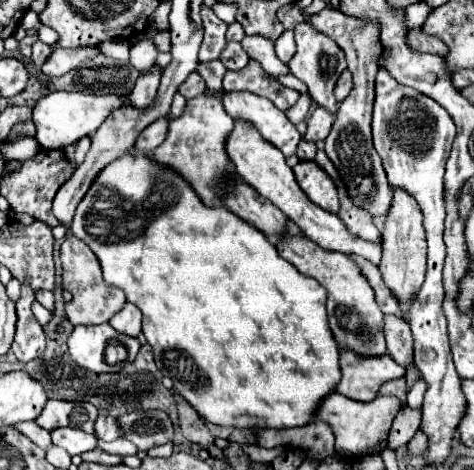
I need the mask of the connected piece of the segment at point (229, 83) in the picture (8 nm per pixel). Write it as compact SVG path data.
M249 59L247 67L239 71L227 69L223 77L223 89L225 91L253 91L273 101L281 111L285 111L285 107L291 107L301 97L299 91L283 87L273 75L265 73L261 63L255 59Z

